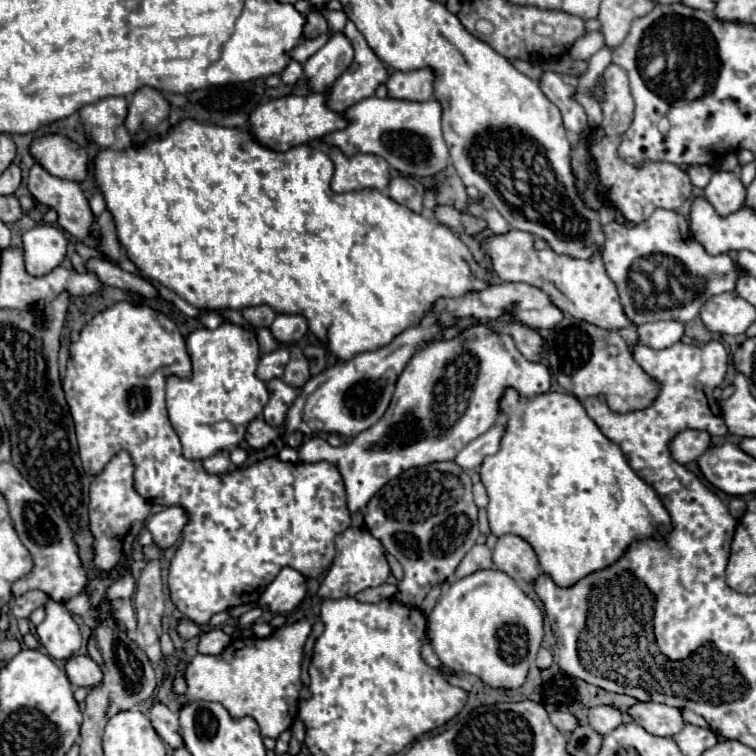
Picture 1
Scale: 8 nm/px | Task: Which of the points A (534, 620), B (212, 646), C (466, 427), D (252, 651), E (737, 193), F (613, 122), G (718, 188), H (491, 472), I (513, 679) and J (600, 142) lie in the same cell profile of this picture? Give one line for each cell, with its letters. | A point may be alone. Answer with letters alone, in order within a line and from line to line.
A I
B
C
D
E G
F J
H

